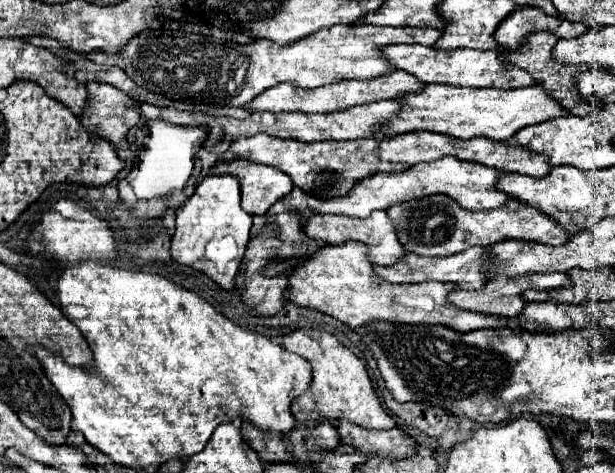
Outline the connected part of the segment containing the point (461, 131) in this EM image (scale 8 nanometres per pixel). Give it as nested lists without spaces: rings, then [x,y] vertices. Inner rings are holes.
[[[427,85],[423,93],[403,97],[407,109],[395,117],[395,129],[399,133],[411,131],[435,131],[459,139],[489,137],[495,141],[507,141],[517,131],[529,125],[537,125],[555,117],[571,115],[557,99],[553,99],[541,85],[503,91],[503,89],[473,89],[473,87],[451,87],[451,85]]]

